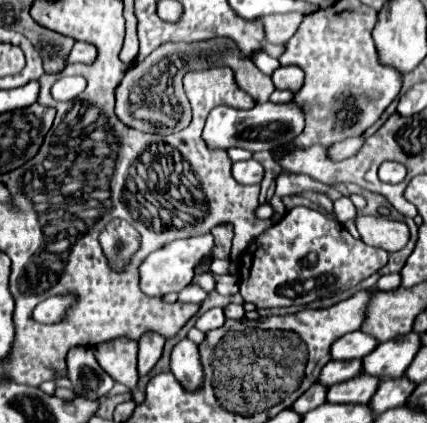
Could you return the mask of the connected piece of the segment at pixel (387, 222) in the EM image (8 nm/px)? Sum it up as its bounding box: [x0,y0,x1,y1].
[355,216,409,252]

